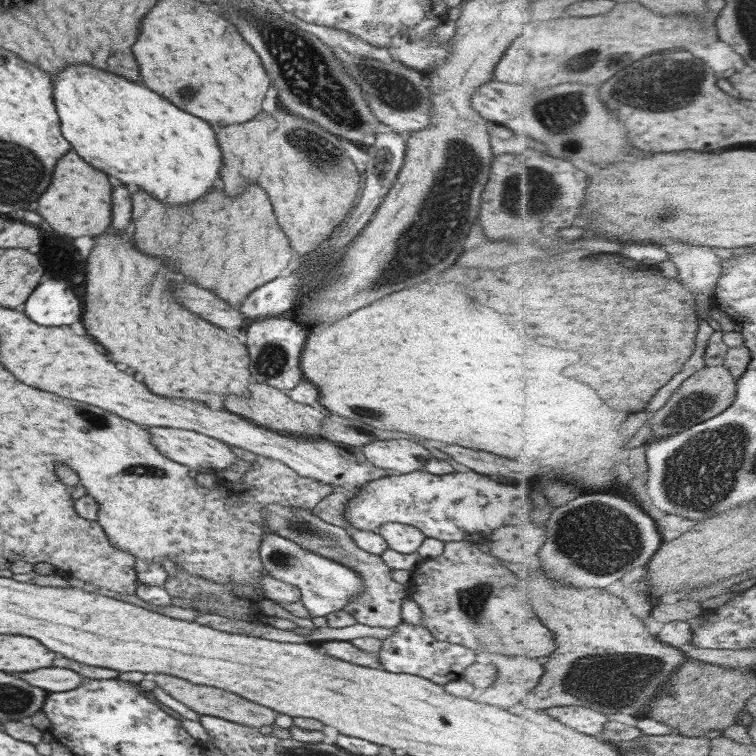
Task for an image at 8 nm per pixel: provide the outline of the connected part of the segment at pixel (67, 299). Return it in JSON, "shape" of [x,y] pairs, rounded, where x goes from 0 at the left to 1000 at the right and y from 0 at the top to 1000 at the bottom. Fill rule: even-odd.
{"shape":[[[61,370],[42,386],[32,413],[56,431],[90,431],[106,426],[108,399],[85,370]]]}

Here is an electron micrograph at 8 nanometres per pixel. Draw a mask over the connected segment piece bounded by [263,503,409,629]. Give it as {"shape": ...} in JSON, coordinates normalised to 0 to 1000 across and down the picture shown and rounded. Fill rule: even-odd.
{"shape":[[[356,667],[348,680],[353,696],[360,705],[369,706],[381,714],[392,717],[399,725],[417,730],[425,737],[442,741],[452,749],[460,749],[468,754],[479,770],[481,779],[471,792],[466,792],[454,806],[466,813],[475,825],[492,831],[521,831],[532,823],[530,800],[541,786],[540,774],[532,774],[519,766],[519,753],[513,750],[504,735],[489,733],[471,722],[464,702],[452,697],[429,690],[421,683],[415,683],[411,675],[389,672],[374,667]]]}

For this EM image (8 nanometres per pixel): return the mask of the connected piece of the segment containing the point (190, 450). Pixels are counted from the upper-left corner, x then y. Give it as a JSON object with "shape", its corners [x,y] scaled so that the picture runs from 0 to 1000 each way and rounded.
{"shape":[[[222,565],[193,567],[212,601],[250,620],[262,624],[292,623],[315,608],[307,594],[287,579],[255,569]]]}

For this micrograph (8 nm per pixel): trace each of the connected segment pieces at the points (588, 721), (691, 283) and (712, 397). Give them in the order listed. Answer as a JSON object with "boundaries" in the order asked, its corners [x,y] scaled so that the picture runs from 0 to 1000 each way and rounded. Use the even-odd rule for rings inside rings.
{"boundaries":[[[[739,934],[728,937],[724,942],[733,948],[733,952],[738,952],[743,958],[751,958],[751,960],[779,972],[794,971],[800,966],[806,956],[804,952],[807,952],[804,946],[796,942],[784,942],[767,934]]],[[[889,320],[878,328],[889,336],[886,343],[899,357],[898,368],[921,386],[922,399],[934,399],[955,368],[955,341],[950,339],[950,331],[905,320]]],[[[933,484],[919,492],[892,516],[880,536],[858,554],[857,560],[864,566],[861,574],[864,581],[856,589],[862,589],[865,583],[870,583],[873,579],[899,574],[915,563],[952,550],[972,533],[976,512],[976,503],[968,499],[966,488],[960,487],[960,484]]]]}

